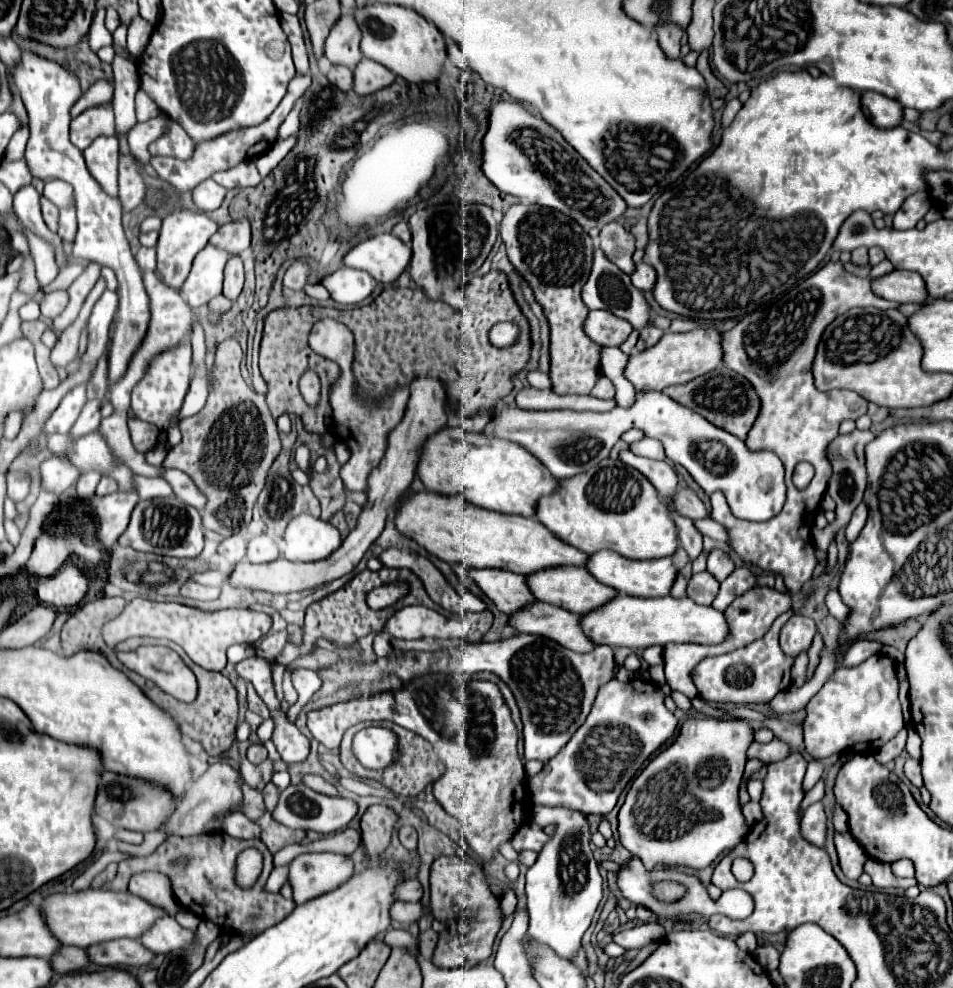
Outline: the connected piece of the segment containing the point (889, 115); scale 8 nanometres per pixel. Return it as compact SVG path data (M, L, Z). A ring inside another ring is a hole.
M861 92L861 110L877 128L895 128L903 120L901 104L879 92Z

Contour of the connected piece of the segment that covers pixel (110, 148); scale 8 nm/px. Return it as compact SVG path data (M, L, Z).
M101 136L83 150L89 174L99 182L99 186L109 194L117 196L117 176L119 165L119 142L115 136Z

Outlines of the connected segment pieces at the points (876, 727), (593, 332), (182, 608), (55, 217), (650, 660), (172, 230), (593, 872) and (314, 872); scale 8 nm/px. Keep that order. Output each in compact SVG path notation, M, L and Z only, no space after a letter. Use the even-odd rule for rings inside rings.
M875 654L855 668L835 668L835 672L805 708L807 716L803 730L807 752L813 758L823 760L845 750L867 752L881 748L905 726L897 690L899 682L895 660L891 660L887 654Z
M589 310L583 330L599 346L621 346L627 340L627 336L633 332L627 320L617 318L607 310Z
M135 598L125 606L121 616L105 624L103 636L109 648L115 648L119 642L133 636L167 638L179 644L195 664L203 666L205 670L221 672L227 664L225 652L231 644L255 644L269 632L271 624L273 624L271 616L249 608L225 608L225 610L205 612L201 608L177 602L153 602L145 598Z
M43 196L41 198L41 210L43 210L45 224L51 228L51 232L57 232L57 224L59 224L59 210L57 210L57 206Z
M649 646L649 648L645 648L643 660L645 660L649 666L661 664L661 662L663 662L663 648L661 648L661 646Z
M177 208L171 216L163 220L155 250L157 250L157 270L163 274L163 282L167 286L171 288L183 286L183 282L189 276L195 254L207 246L209 238L215 232L217 232L217 224L211 218L207 218L203 212L195 212L195 210Z
M533 806L529 818L541 824L555 824L555 832L543 844L537 862L527 870L527 934L569 960L581 946L581 938L603 896L599 866L591 852L589 820L583 812L567 806Z
M299 854L289 866L289 880L296 905L323 896L353 876L353 860L343 854Z

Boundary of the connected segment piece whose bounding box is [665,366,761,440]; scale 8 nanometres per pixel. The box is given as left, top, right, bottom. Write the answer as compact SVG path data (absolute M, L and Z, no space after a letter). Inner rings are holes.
M719 366L713 372L707 372L687 384L669 386L669 388L665 388L665 394L669 398L673 398L675 402L691 408L693 412L705 416L711 424L739 436L741 440L747 438L747 432L755 424L759 410L761 410L761 400L759 400L755 388L749 384L749 380L745 380L737 372L731 372L725 366Z

